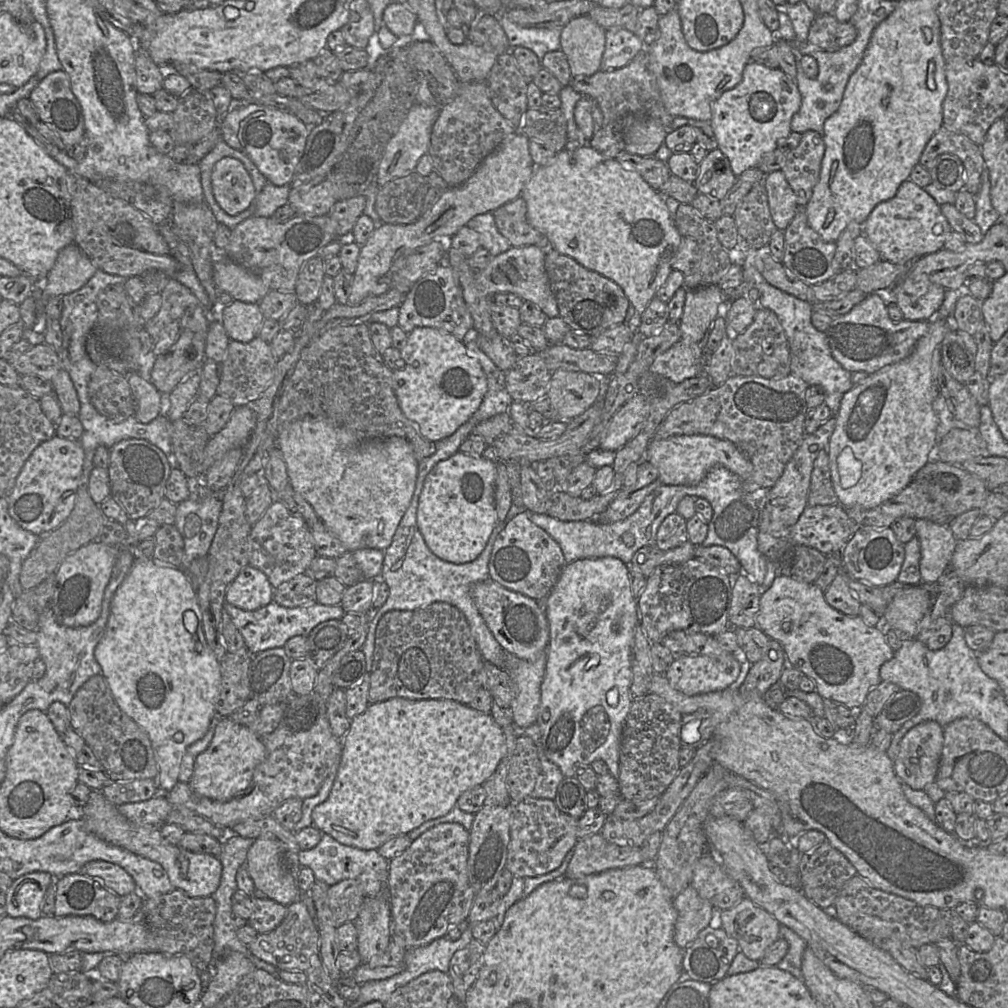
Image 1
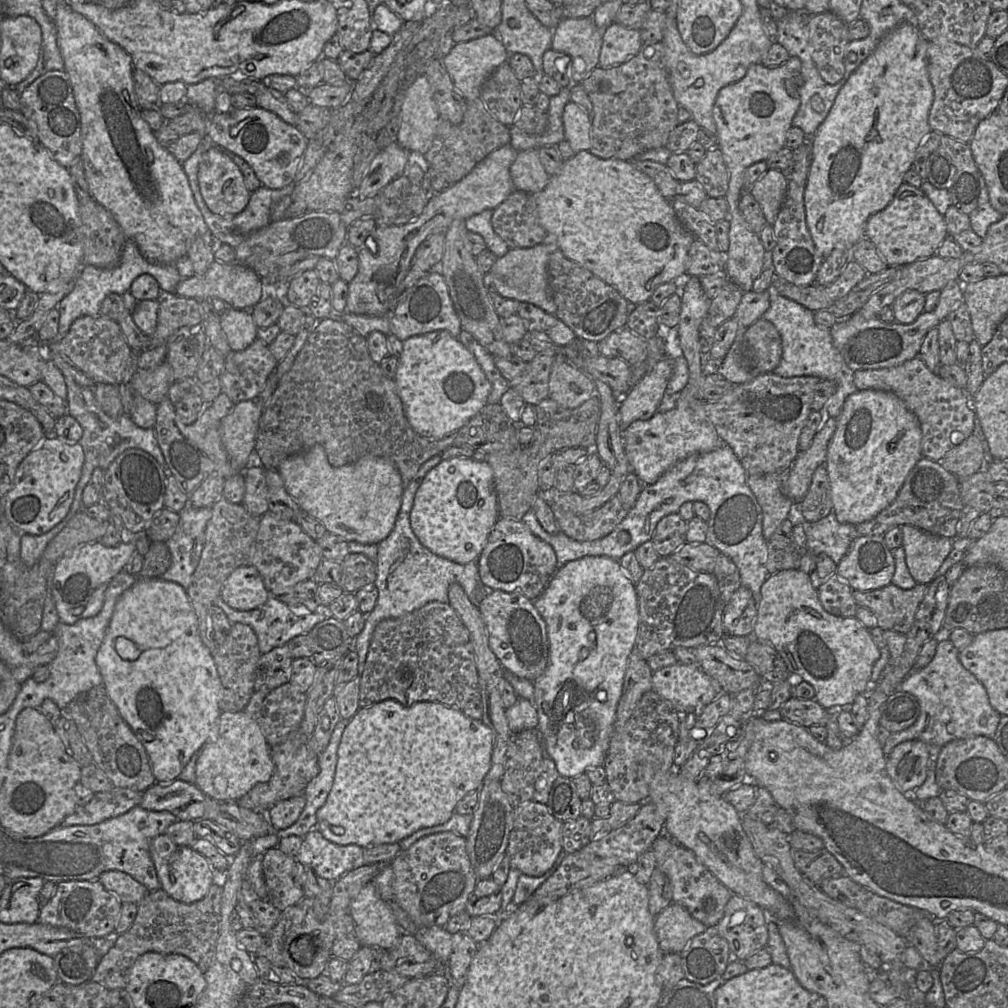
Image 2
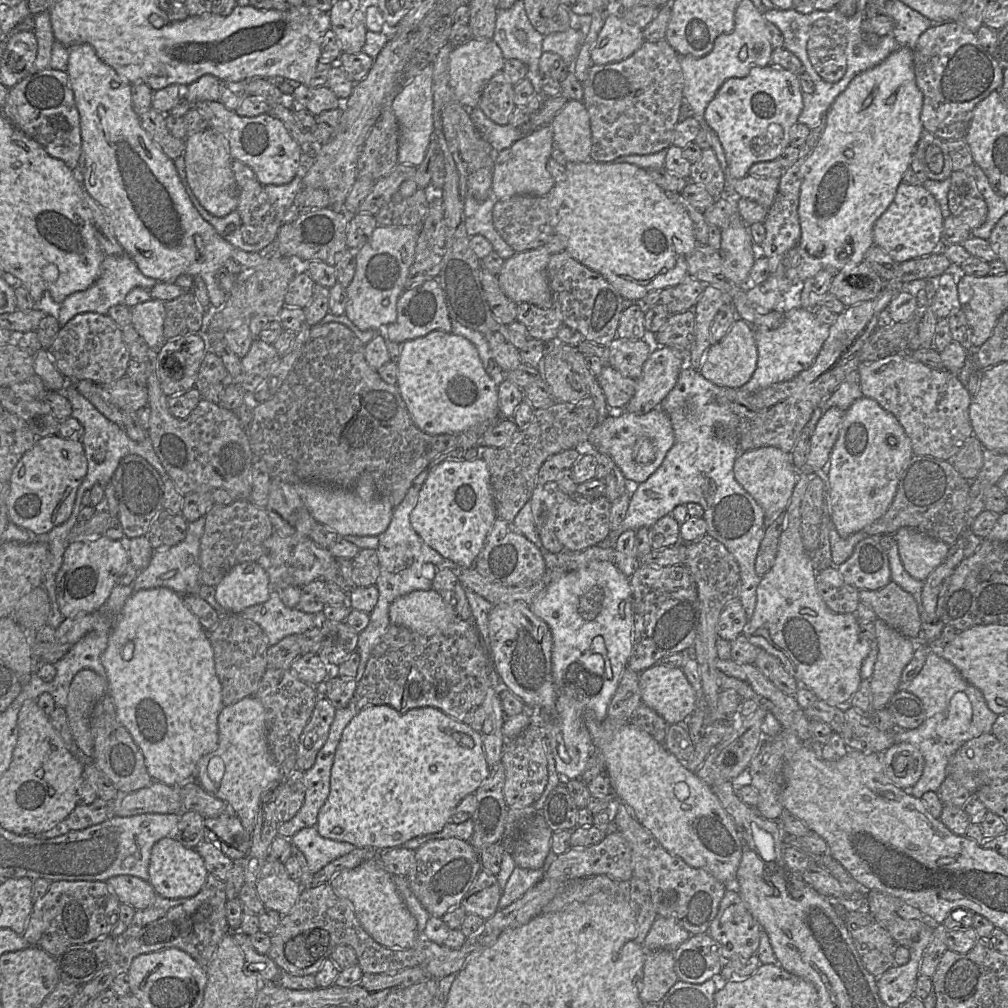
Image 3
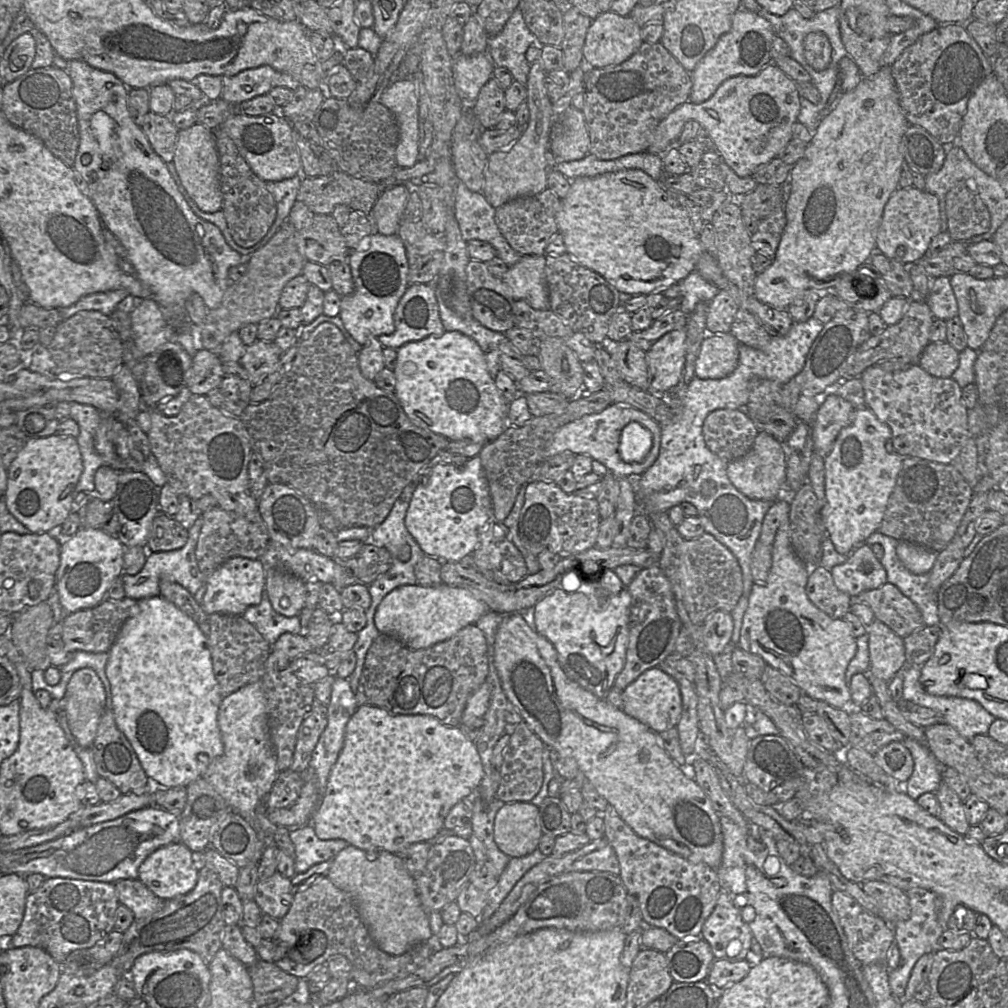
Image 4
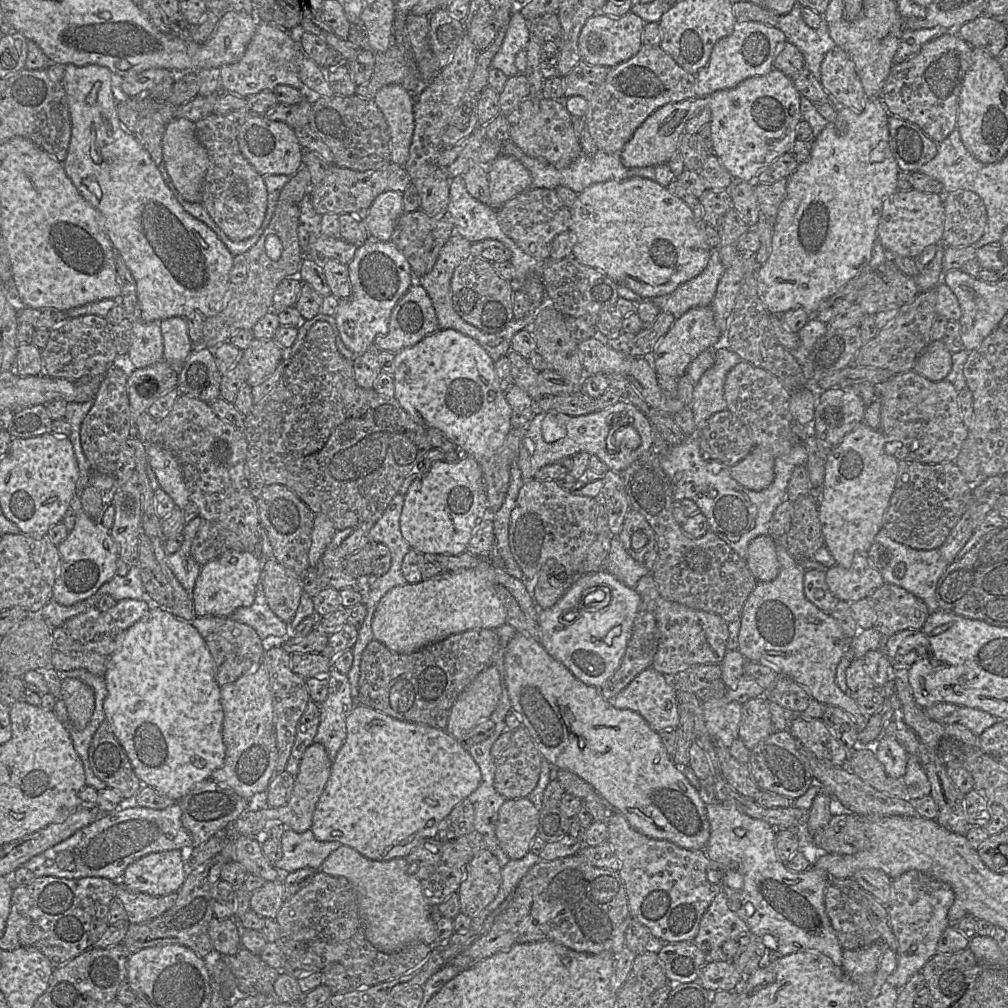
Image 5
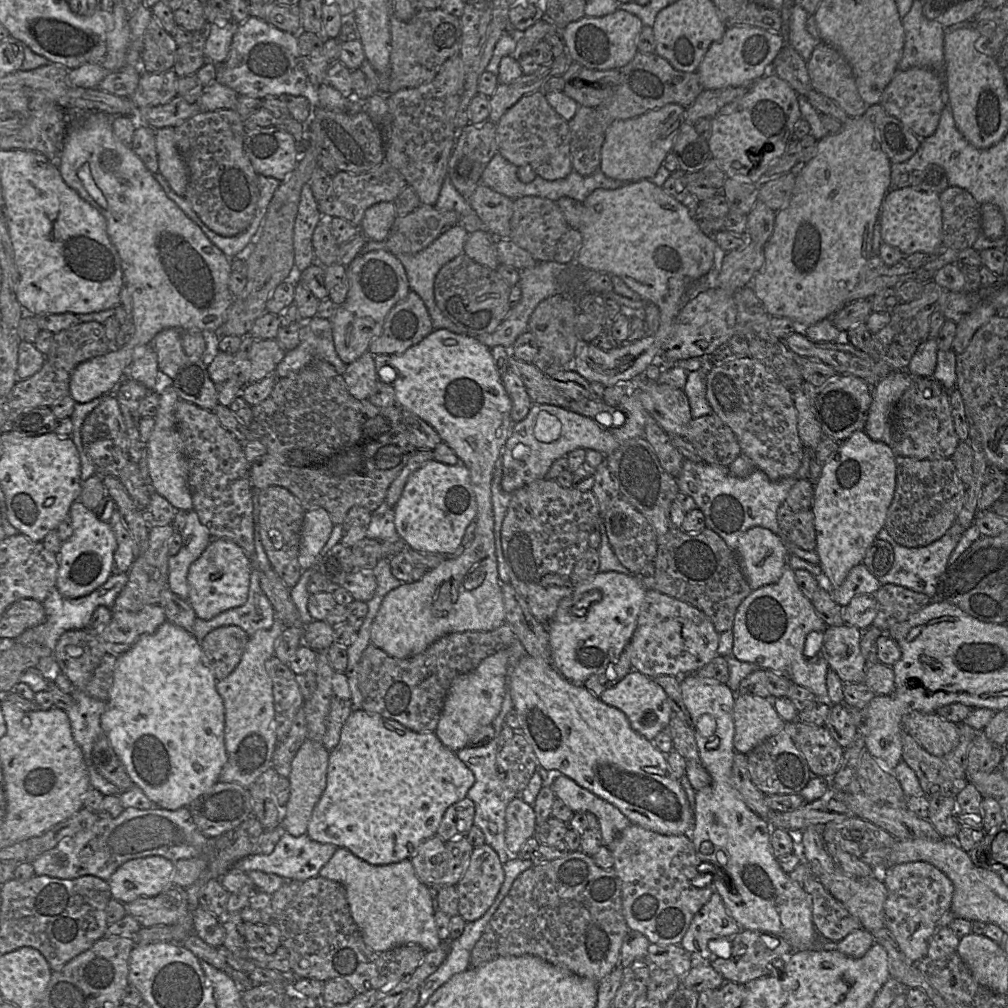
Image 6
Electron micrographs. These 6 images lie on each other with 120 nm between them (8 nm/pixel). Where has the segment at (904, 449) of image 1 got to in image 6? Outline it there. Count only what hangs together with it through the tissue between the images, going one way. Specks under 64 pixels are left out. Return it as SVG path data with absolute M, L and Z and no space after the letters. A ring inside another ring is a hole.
M865 430L855 431L848 439L841 442L840 447L833 453L825 463L818 481L814 484L814 495L811 504L811 510L814 515L814 528L816 534L816 548L815 551L819 556L819 566L821 567L823 575L829 582L830 589L839 587L845 580L849 571L856 565L862 563L865 553L873 541L877 538L878 532L885 527L888 509L894 498L896 488L896 455L890 445L883 442L872 440L865 432Z

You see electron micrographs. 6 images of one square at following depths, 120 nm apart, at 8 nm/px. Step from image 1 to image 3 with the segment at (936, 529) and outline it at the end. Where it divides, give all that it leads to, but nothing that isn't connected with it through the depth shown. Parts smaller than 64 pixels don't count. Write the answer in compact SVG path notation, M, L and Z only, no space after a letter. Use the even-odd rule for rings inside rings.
M909 527L899 529L894 540L905 571L920 581L945 562L950 546Z

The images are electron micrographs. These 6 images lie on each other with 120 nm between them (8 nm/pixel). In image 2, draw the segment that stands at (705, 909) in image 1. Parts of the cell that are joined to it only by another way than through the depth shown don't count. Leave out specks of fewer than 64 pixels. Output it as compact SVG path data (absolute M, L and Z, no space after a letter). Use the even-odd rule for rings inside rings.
M672 903L655 917L654 932L660 949L665 953L680 954L706 926L696 920L681 905Z

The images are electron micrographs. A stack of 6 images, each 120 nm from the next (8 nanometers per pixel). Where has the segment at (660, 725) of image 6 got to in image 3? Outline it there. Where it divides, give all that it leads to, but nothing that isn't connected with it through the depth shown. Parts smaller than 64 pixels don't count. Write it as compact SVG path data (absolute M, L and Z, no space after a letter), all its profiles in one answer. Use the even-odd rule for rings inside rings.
M653 665L639 674L641 700L669 725L683 723L696 707L696 693L681 668Z

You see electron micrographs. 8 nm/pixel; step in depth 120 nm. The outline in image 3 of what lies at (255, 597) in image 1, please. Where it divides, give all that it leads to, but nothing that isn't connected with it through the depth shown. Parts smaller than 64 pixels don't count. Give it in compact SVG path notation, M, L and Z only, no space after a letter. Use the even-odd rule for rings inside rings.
M257 561L235 565L215 587L215 598L228 612L240 613L245 608L266 602L270 597L270 583L266 571Z

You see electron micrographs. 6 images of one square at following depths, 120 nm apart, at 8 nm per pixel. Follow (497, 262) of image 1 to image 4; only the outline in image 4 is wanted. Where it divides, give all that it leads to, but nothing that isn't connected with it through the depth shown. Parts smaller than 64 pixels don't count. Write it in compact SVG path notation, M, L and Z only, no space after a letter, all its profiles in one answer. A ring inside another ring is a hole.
M523 255L516 264L508 267L503 277L515 300L524 300L536 310L550 309L545 256Z

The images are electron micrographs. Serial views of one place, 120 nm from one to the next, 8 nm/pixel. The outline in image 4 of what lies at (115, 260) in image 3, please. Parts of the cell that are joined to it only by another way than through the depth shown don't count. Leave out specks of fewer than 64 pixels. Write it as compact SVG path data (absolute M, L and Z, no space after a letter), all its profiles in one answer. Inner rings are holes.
M119 289L88 294L69 307L56 308L62 320L66 320L80 311L97 310L110 316L117 305L129 295L127 290Z

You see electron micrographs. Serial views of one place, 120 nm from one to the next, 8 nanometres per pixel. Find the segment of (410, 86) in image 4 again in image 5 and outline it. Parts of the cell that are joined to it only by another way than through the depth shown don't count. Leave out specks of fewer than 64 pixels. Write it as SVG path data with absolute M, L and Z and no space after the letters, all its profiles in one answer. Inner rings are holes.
M390 84L384 86L373 100L389 127L391 163L404 166L415 128L414 96L402 86Z

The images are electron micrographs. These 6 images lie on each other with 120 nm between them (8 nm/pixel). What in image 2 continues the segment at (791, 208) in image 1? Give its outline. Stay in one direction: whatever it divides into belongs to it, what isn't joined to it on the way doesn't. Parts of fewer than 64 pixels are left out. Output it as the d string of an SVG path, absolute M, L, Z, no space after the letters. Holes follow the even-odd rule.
M768 169L748 190L760 204L764 217L770 226L774 224L781 209L786 191L786 173L775 169Z

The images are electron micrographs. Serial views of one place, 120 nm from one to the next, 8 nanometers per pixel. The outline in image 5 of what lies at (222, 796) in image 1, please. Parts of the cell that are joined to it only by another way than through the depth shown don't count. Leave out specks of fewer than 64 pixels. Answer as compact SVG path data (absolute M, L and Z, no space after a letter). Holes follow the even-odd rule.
M261 662L256 670L242 675L221 688L224 710L223 741L226 757L222 767L210 779L228 787L245 799L266 793L276 772L277 741L274 725L273 696L267 669Z

